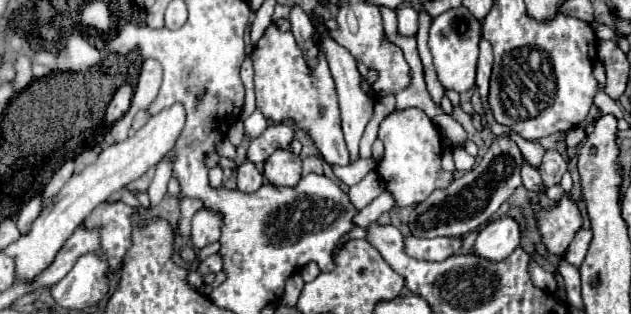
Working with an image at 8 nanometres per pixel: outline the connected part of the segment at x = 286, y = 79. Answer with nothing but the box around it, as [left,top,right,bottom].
[253,22,351,166]

